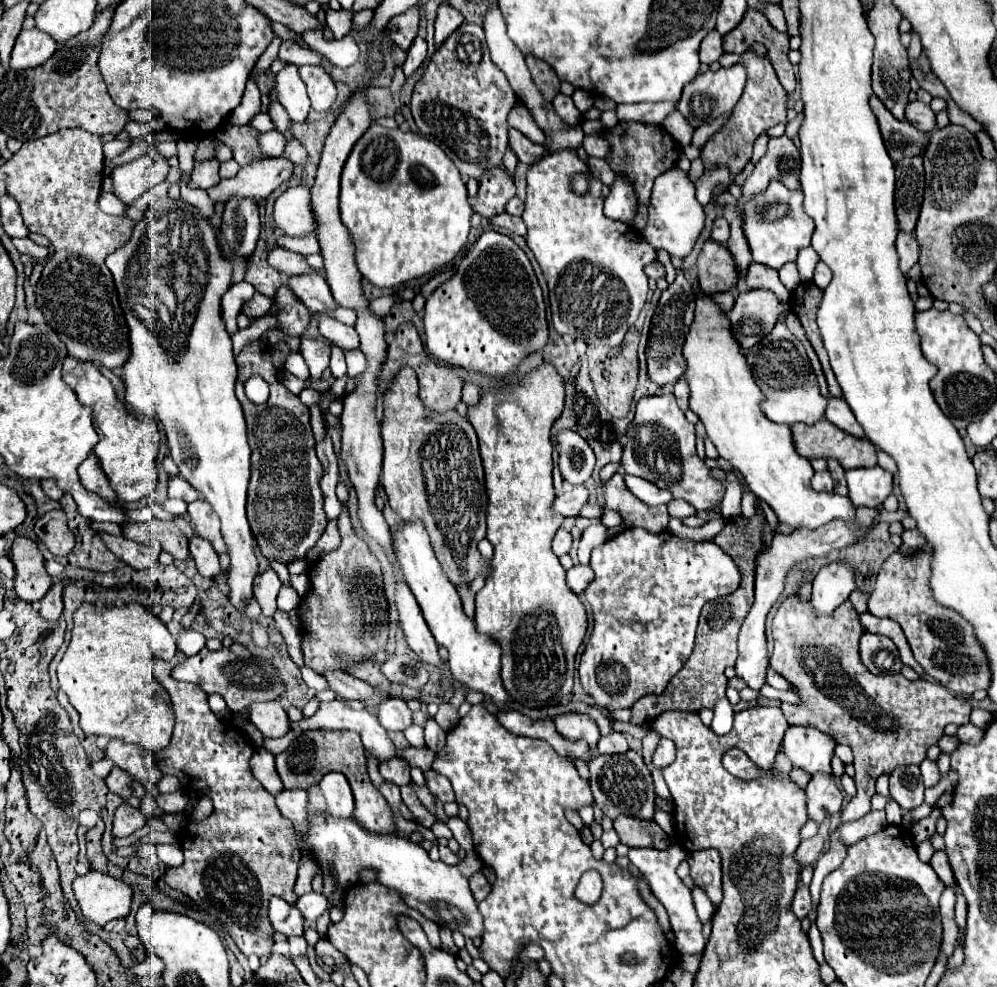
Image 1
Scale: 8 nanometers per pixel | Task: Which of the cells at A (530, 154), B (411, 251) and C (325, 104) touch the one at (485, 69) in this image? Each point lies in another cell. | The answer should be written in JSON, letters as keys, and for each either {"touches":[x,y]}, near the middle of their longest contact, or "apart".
{"A":{"touches":[507,137]},"B":{"touches":[429,138]},"C":"apart"}

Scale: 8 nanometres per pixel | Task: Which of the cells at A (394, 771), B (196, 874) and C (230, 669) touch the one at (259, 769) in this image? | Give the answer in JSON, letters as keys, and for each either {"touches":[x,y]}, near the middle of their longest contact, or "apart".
{"A":"apart","B":{"touches":[256,777]},"C":"apart"}

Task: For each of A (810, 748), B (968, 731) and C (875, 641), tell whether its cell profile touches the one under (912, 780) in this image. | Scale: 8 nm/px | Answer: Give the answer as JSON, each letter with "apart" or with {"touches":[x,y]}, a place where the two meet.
{"A":"apart","B":"apart","C":"apart"}

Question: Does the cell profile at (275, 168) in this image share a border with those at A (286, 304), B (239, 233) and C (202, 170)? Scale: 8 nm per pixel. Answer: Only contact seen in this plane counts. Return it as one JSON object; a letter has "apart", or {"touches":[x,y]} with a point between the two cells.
{"A":"apart","B":{"touches":[243,196]},"C":{"touches":[213,184]}}

